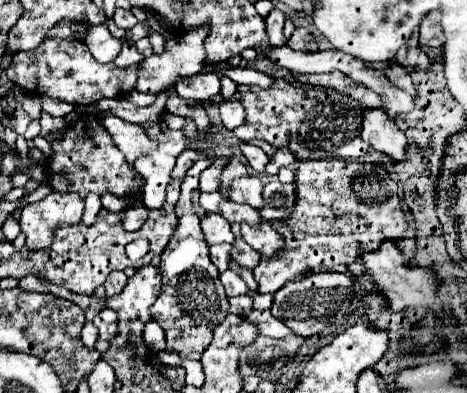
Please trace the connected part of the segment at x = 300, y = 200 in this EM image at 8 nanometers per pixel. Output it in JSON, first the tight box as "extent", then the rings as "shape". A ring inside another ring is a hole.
{"extent":[255,160,409,294],"shape":[[[317,160],[317,162],[303,162],[297,168],[295,184],[297,184],[297,208],[293,208],[293,216],[289,216],[289,232],[281,232],[285,238],[285,246],[271,258],[261,260],[261,268],[255,272],[255,280],[259,282],[259,294],[271,292],[275,294],[283,284],[305,276],[307,272],[345,272],[349,264],[359,262],[359,250],[373,252],[377,250],[383,240],[397,240],[409,228],[403,208],[397,196],[397,184],[389,180],[373,180],[369,176],[369,168],[365,170],[351,170],[349,164],[339,160]]]}

